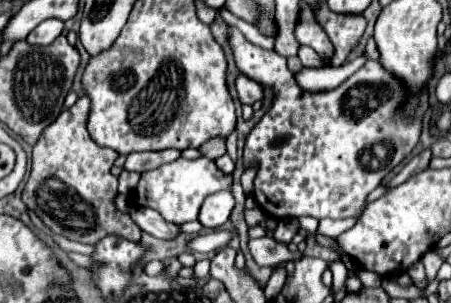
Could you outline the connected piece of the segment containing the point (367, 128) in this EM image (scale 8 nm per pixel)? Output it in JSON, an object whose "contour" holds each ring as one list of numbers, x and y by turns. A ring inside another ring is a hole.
{"contour":[[228,26,230,44,234,50,236,66,252,80,260,84,268,84,274,88,274,104,266,112,266,116,254,126,244,146,244,166,252,162,260,164,258,176,254,180,254,198,258,206,272,214,274,218,288,216,312,216,316,220,322,218,350,218,362,212,366,196,382,182,382,178,392,172,418,144,422,118,428,108,428,90,422,88,418,94,418,106,412,116,404,114,404,106,410,102,410,88,388,70,380,66,380,62,366,62,358,72,354,72,340,86,326,92,306,92,302,90,292,72,286,66,286,58,276,54,274,50,264,50,250,44,236,26],[284,138,286,142,280,146,272,146,272,140]]}

